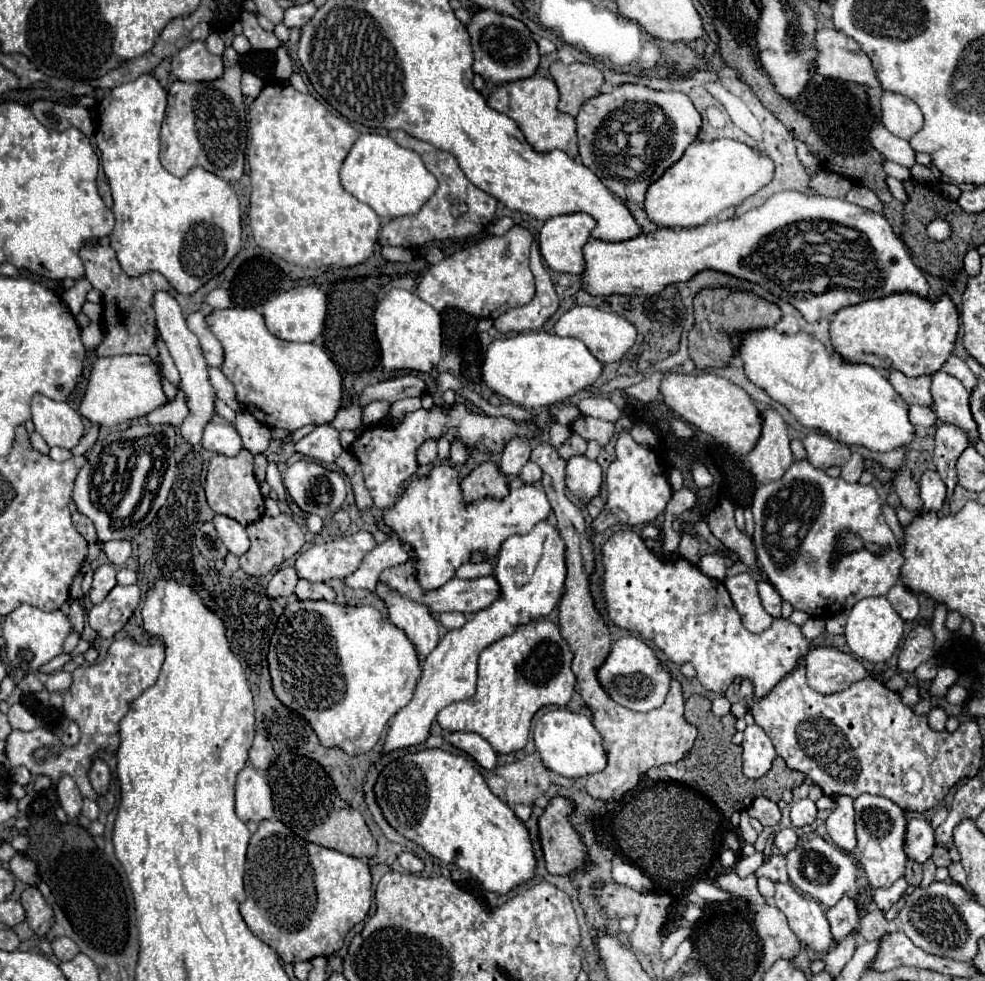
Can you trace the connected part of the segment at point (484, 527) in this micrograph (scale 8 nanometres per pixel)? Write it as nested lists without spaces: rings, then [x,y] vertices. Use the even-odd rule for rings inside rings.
[[[437,465],[429,475],[417,477],[415,481],[411,481],[407,485],[407,489],[403,491],[403,497],[391,509],[387,509],[383,513],[383,519],[385,519],[385,525],[401,541],[409,541],[413,545],[413,553],[409,553],[409,557],[417,557],[417,573],[419,573],[421,587],[423,589],[437,589],[455,577],[457,567],[467,563],[471,559],[473,551],[479,549],[485,553],[485,557],[493,557],[507,537],[523,535],[523,533],[531,531],[535,527],[535,523],[545,521],[549,517],[549,511],[551,511],[551,505],[547,501],[545,491],[535,485],[523,485],[519,489],[513,489],[505,499],[499,499],[499,501],[481,499],[481,501],[467,505],[461,495],[457,471],[449,465]]]

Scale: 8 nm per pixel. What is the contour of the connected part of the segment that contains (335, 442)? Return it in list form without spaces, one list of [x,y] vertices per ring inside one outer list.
[[[319,425],[315,431],[311,431],[295,443],[295,451],[323,463],[333,463],[343,451],[339,431],[331,425]]]

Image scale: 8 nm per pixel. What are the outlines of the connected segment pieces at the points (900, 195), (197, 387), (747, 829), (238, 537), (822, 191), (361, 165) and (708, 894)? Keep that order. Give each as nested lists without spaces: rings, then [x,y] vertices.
[[[889,177],[889,179],[887,179],[887,185],[889,185],[889,189],[891,189],[891,193],[893,193],[895,199],[899,199],[901,203],[907,203],[907,193],[905,193],[905,187],[903,187],[901,181]]]
[[[155,291],[155,303],[153,303],[153,309],[155,309],[155,315],[157,315],[157,329],[163,337],[163,341],[167,343],[167,349],[181,373],[181,389],[185,391],[187,395],[187,405],[191,409],[189,417],[183,421],[183,425],[179,427],[181,431],[181,437],[191,443],[191,445],[197,445],[201,441],[201,435],[203,435],[203,427],[211,421],[211,417],[215,415],[215,407],[213,407],[213,401],[215,401],[215,389],[211,387],[209,383],[209,377],[207,377],[207,363],[201,355],[201,347],[199,347],[199,341],[195,337],[195,333],[191,333],[187,329],[187,323],[185,323],[185,317],[181,313],[181,307],[177,303],[177,299],[167,293],[167,291]]]
[[[747,811],[741,813],[739,831],[741,831],[741,837],[745,839],[745,843],[755,843],[755,841],[757,841],[757,831],[749,825],[749,815],[747,815]]]
[[[215,515],[213,517],[213,525],[217,529],[219,539],[225,543],[225,547],[233,553],[233,555],[243,555],[249,549],[249,539],[247,539],[247,531],[241,523],[237,523],[231,517],[225,515]]]
[[[819,171],[813,179],[811,179],[811,187],[819,193],[819,195],[831,195],[831,197],[845,197],[849,193],[849,189],[853,187],[851,179],[833,173],[833,171]]]
[[[365,133],[355,141],[341,167],[341,183],[347,193],[367,203],[375,213],[379,213],[379,217],[385,219],[415,215],[439,185],[435,175],[425,169],[415,151],[405,149],[387,135],[377,133]]]
[[[699,881],[699,883],[693,883],[691,885],[691,891],[695,891],[701,899],[707,899],[707,901],[727,901],[731,899],[731,893],[707,883],[707,881]]]

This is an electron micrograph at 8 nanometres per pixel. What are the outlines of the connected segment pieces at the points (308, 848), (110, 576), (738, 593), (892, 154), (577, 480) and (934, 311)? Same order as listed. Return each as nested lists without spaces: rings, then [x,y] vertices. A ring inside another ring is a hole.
[[[267,819],[259,823],[247,847],[245,893],[247,901],[241,903],[241,915],[247,927],[283,961],[311,961],[313,957],[327,957],[339,951],[345,943],[345,935],[357,923],[365,921],[371,907],[371,871],[363,859],[309,843],[287,829],[281,821]]]
[[[101,565],[95,569],[93,587],[89,591],[89,599],[93,605],[99,605],[107,597],[107,593],[117,585],[115,575],[117,575],[117,571],[113,565]]]
[[[739,573],[725,579],[725,587],[731,593],[737,611],[741,613],[743,625],[751,633],[763,633],[773,623],[773,617],[763,609],[759,593],[757,593],[757,581],[749,573]]]
[[[877,125],[871,133],[869,133],[869,139],[871,139],[871,145],[883,153],[889,161],[895,161],[903,167],[913,167],[915,165],[915,151],[911,149],[909,141],[889,133],[883,125]]]
[[[585,455],[571,457],[567,463],[567,489],[585,505],[599,495],[603,483],[603,469],[597,461]]]
[[[895,293],[883,299],[869,299],[865,303],[837,311],[831,317],[829,335],[835,353],[847,363],[867,363],[875,369],[885,369],[885,371],[897,369],[907,377],[921,377],[921,375],[933,375],[951,357],[957,331],[959,331],[957,309],[947,295],[937,301],[929,301],[915,293]]]

